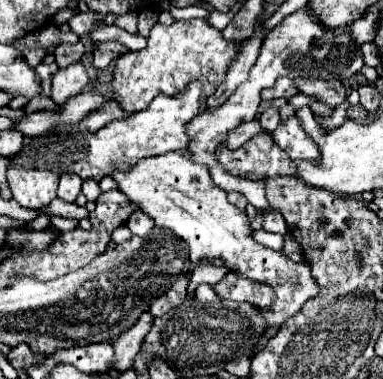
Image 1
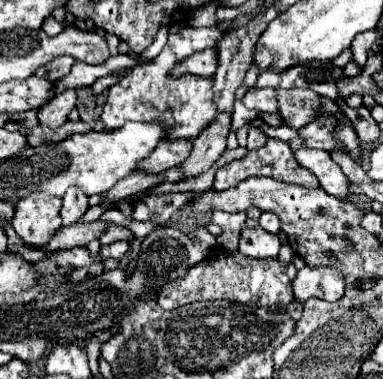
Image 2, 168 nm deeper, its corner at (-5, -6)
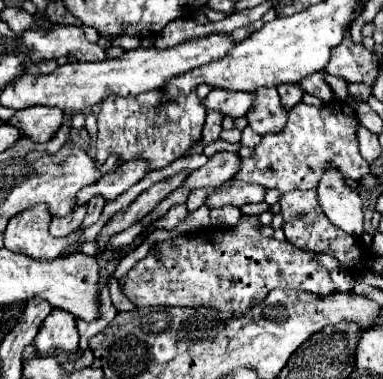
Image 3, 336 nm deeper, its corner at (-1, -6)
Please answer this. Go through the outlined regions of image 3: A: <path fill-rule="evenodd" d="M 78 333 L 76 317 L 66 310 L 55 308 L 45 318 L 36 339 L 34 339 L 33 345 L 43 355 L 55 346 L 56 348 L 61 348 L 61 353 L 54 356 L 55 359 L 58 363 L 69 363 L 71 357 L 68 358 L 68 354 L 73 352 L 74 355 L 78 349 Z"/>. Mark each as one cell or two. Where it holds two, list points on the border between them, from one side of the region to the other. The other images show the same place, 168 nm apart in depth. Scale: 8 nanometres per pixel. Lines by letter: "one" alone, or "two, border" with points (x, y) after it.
A: one

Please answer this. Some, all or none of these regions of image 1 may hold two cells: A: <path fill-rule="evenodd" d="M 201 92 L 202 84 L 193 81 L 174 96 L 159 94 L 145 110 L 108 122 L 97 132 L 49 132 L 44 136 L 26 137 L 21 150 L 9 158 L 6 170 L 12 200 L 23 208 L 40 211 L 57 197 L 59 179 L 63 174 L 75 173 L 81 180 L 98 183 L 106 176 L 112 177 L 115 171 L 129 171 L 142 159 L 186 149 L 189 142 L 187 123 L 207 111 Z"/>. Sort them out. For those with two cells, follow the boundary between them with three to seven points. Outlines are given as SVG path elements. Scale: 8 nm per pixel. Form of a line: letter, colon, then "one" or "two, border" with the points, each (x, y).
A: two, border (9, 167), (21, 166), (24, 168), (48, 169), (52, 170), (59, 177)

